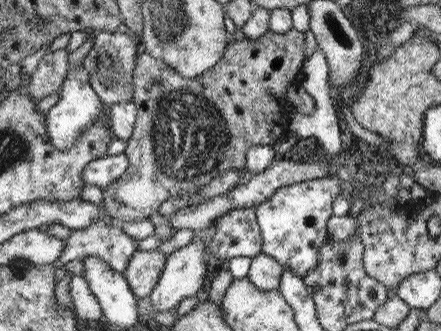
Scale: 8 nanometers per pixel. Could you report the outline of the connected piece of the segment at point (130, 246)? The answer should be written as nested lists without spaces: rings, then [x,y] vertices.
[[[96,222],[86,230],[72,230],[64,244],[60,260],[54,262],[56,270],[64,268],[72,260],[98,258],[114,272],[126,276],[128,264],[138,252],[138,240],[126,236],[120,226],[106,226],[102,222]]]

